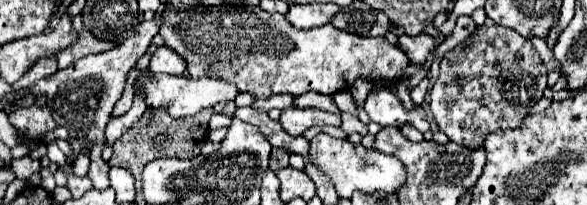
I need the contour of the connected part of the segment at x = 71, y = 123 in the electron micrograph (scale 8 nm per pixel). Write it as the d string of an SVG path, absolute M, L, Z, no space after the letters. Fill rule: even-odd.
M160 17L150 19L150 21L142 21L136 27L136 35L128 37L126 41L116 45L114 49L98 53L98 55L82 57L82 59L74 61L68 69L56 71L52 77L40 79L30 87L30 95L34 95L34 97L46 95L48 97L48 107L50 107L56 123L62 123L62 127L66 127L72 137L90 143L92 149L90 149L88 177L96 189L106 189L110 185L108 183L110 165L102 159L102 149L106 143L104 129L106 129L108 121L112 119L110 115L112 115L116 101L122 97L130 69L146 53L152 37L158 33L158 23L160 23Z

